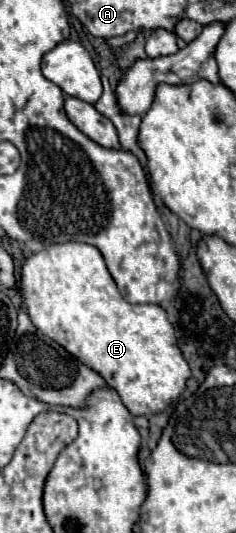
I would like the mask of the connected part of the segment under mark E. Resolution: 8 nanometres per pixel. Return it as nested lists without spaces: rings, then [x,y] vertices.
[[[57,243],[49,245],[39,253],[33,253],[23,259],[19,295],[23,307],[31,317],[31,323],[57,341],[65,351],[69,351],[77,361],[99,373],[109,387],[113,387],[123,405],[131,415],[149,415],[163,411],[175,397],[185,389],[185,381],[191,375],[191,369],[183,355],[179,353],[173,325],[167,319],[167,313],[159,305],[131,305],[127,303],[113,277],[109,275],[103,255],[97,247],[87,243]]]

